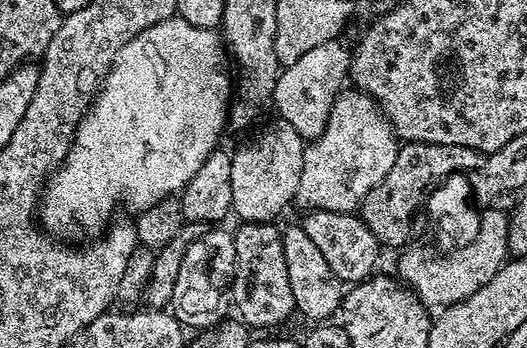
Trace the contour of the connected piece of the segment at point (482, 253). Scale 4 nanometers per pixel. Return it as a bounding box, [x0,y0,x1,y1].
[398,206,511,310]

